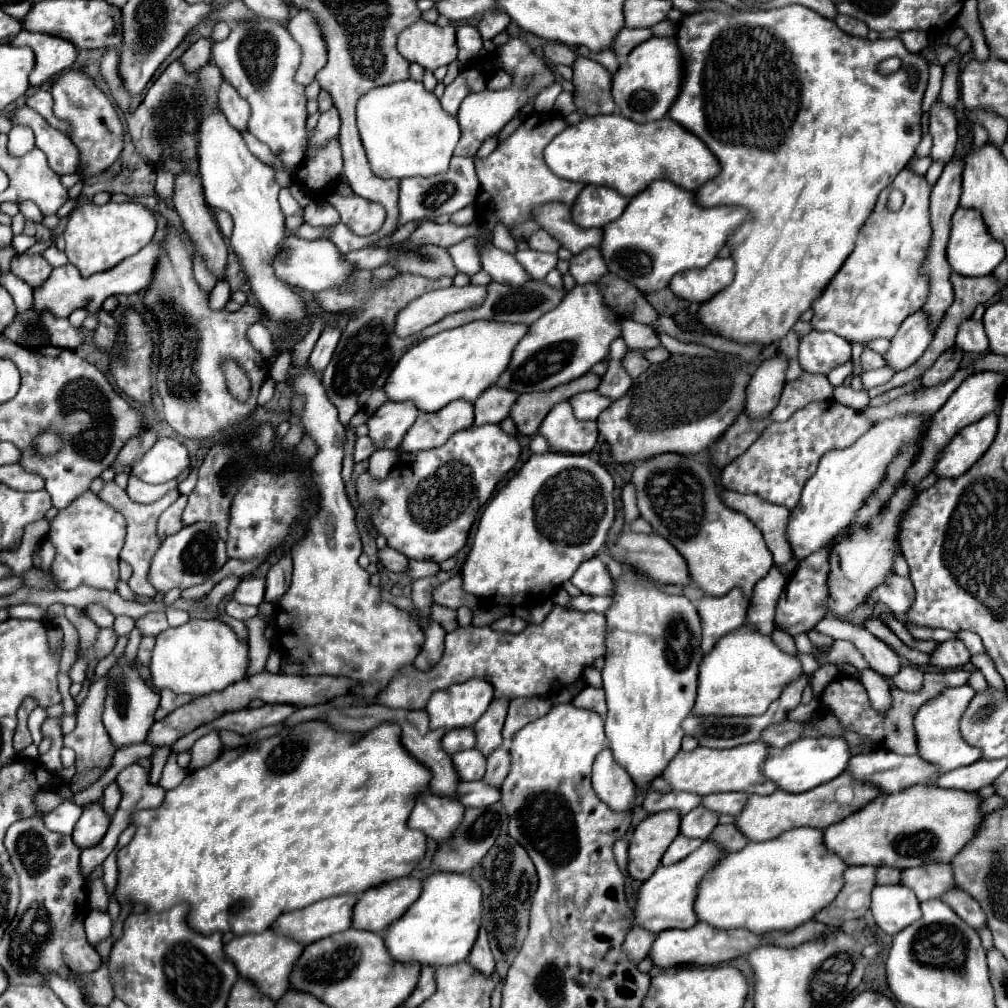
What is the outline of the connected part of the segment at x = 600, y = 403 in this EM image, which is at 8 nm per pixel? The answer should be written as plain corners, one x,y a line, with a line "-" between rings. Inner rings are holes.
581,392
567,400
577,420
597,420
597,416
611,404
609,398
601,398
597,392

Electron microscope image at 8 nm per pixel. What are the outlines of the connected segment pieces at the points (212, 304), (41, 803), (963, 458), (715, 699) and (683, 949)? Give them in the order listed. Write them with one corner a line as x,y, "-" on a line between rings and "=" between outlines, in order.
227,280
217,282
217,286
211,290
211,296
209,296
209,308
213,308
213,310
223,310
225,304
229,302
229,296
231,296
229,282
227,282
=
52,791
39,792
35,796
35,804
37,804
39,810
43,810
45,813
55,809
62,801
62,797
=
991,412
975,424
963,428
943,450
943,458
935,464
935,472
941,478
957,478
965,474
991,446
997,434
997,414
=
747,624
733,634
725,634
713,650
701,660
697,680
697,700
693,716
761,716
769,702
777,698
785,684
803,672
799,660
781,652
769,636
763,636
=
695,924
689,930
665,930
657,936
649,950
649,958
657,968
671,968
679,964
693,964
693,966
715,966
729,962
737,956
745,956
751,950
751,934
745,930
713,930
705,924

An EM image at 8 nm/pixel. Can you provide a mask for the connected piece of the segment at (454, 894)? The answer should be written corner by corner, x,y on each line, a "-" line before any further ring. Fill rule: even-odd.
435,872
423,880
421,896
407,912
385,930
385,946
389,956
401,964
417,962
421,966
451,966
463,962
477,938
483,918
481,888
469,874

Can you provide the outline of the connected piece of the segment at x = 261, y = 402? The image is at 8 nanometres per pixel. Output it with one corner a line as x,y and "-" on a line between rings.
268,377
262,384
259,391
259,395
257,398
257,404
259,406
264,406
268,403
268,401
271,400
274,395
274,388
275,382
270,377

